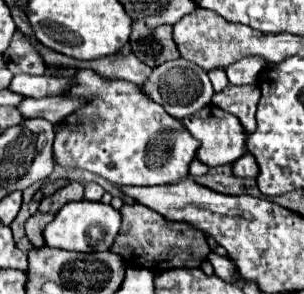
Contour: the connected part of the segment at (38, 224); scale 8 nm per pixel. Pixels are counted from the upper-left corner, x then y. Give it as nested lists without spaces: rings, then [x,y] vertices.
[[[37,211],[35,215],[31,215],[31,217],[27,219],[25,231],[27,231],[29,241],[31,241],[35,247],[43,247],[43,245],[45,245],[41,231],[43,231],[43,227],[45,227],[51,219],[53,219],[53,213],[41,213],[41,211]]]

